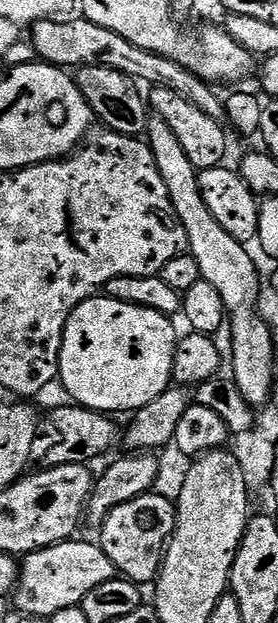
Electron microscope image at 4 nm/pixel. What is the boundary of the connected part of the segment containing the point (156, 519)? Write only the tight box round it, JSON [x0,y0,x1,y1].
[97,494,175,585]

